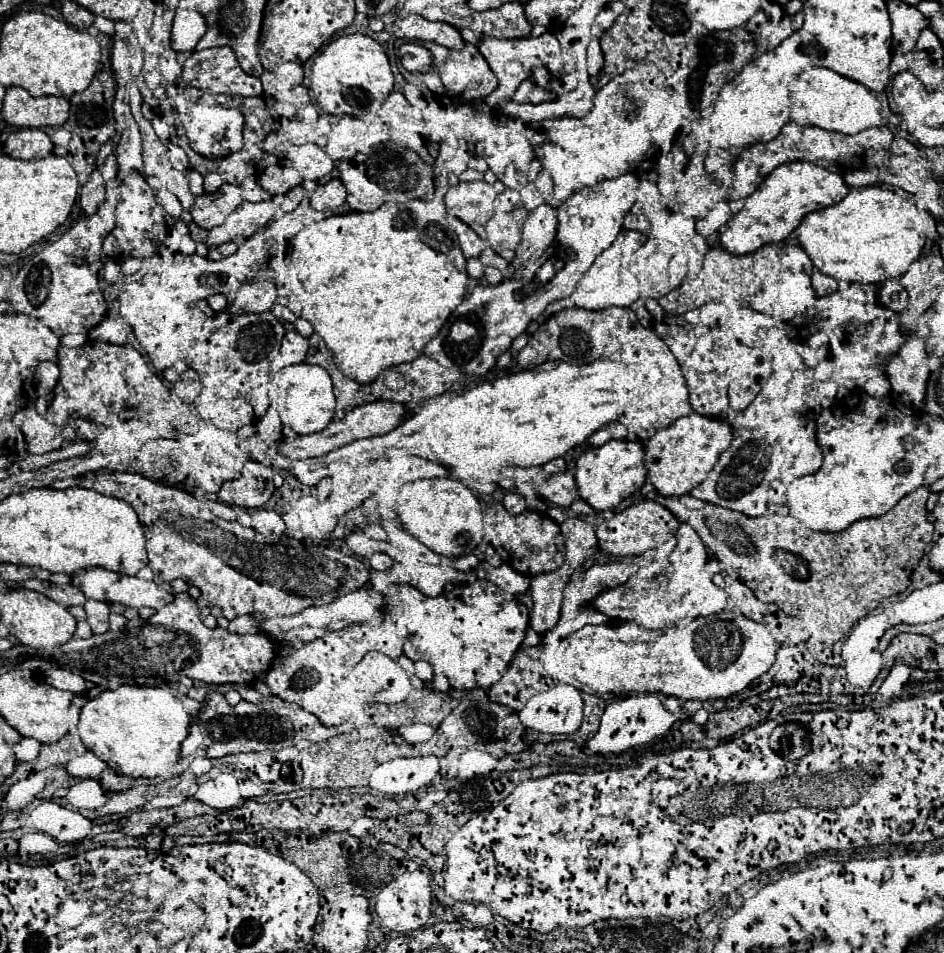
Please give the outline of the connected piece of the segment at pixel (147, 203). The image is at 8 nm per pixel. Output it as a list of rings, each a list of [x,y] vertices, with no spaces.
[[[130,172],[120,188],[118,188],[118,208],[116,208],[116,230],[106,234],[104,238],[104,254],[108,254],[114,260],[126,260],[130,256],[146,258],[150,254],[156,254],[160,244],[164,242],[166,232],[166,212],[158,204],[154,190],[146,184],[146,180],[138,172]]]

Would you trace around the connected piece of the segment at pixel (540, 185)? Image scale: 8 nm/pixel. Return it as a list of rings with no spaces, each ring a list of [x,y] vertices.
[[[542,170],[542,172],[538,174],[538,178],[534,180],[534,186],[542,192],[542,196],[544,196],[544,198],[550,198],[550,196],[552,196],[554,182],[552,182],[552,178],[550,178],[550,174],[548,174],[546,170]]]

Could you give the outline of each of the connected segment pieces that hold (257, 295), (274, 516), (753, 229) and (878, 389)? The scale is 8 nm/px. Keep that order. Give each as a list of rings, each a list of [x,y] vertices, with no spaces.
[[[268,280],[264,282],[246,282],[240,290],[236,300],[232,302],[232,312],[266,312],[276,304],[276,286]]]
[[[256,508],[256,510],[252,510],[252,518],[254,518],[254,528],[264,536],[278,538],[278,536],[283,536],[286,531],[282,516],[274,510]]]
[[[810,162],[782,164],[774,168],[770,176],[766,176],[760,188],[746,198],[744,208],[736,216],[732,216],[720,236],[720,244],[734,254],[752,254],[766,244],[782,242],[810,212],[832,206],[846,194],[848,186],[844,184],[844,178],[836,172]]]
[[[880,374],[880,376],[870,378],[870,380],[866,382],[864,390],[866,390],[870,396],[878,396],[878,398],[882,398],[882,396],[890,390],[890,382],[888,382],[888,378],[886,378],[884,374]]]

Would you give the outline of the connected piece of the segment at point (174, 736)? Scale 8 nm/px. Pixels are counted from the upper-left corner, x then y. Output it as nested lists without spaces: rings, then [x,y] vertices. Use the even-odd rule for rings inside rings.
[[[122,684],[116,690],[104,690],[96,698],[90,698],[86,706],[82,706],[78,732],[84,746],[90,752],[94,752],[102,762],[106,762],[116,774],[156,778],[178,762],[180,746],[188,736],[188,714],[184,712],[180,700],[166,690],[142,688],[136,684]]]

